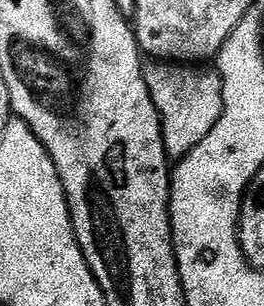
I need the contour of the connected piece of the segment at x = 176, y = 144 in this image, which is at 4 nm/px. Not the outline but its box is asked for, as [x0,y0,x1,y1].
[144,59,222,159]

